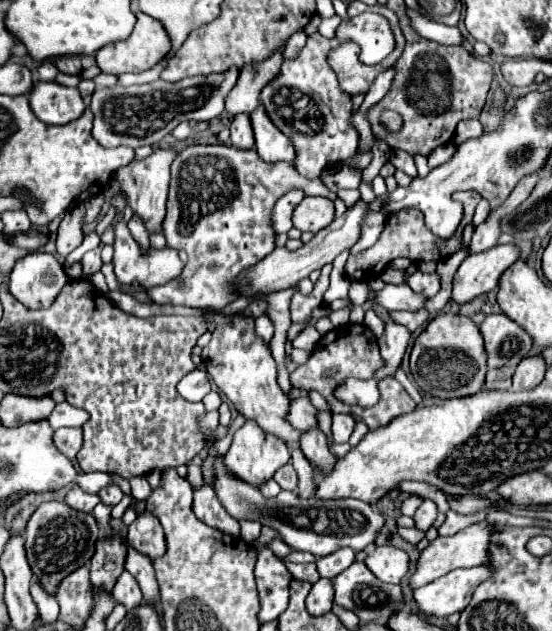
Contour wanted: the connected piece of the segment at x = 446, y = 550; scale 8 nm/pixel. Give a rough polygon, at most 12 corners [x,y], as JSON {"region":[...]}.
{"region":[[487,521],[437,537],[421,551],[409,587],[489,557]]}

